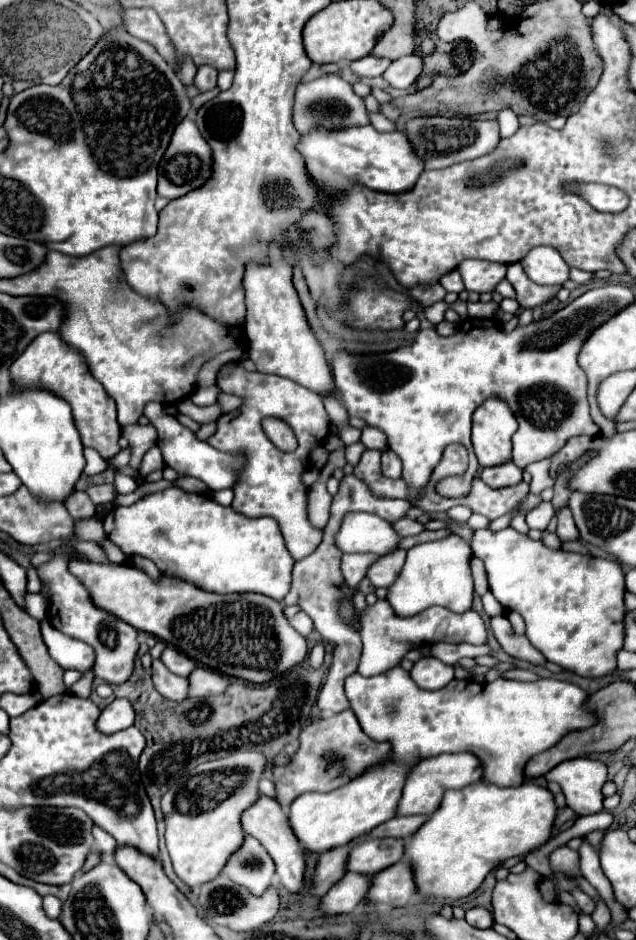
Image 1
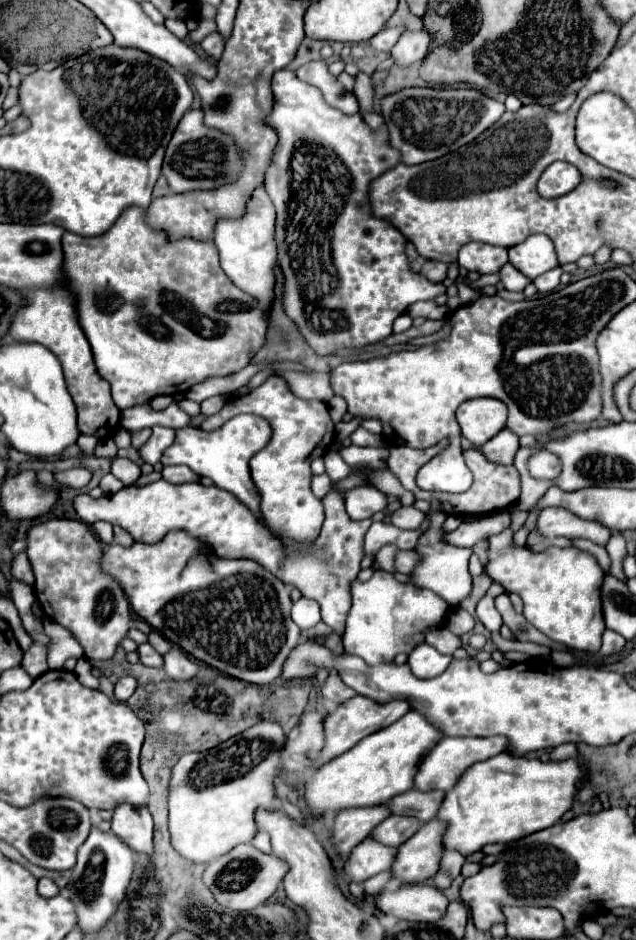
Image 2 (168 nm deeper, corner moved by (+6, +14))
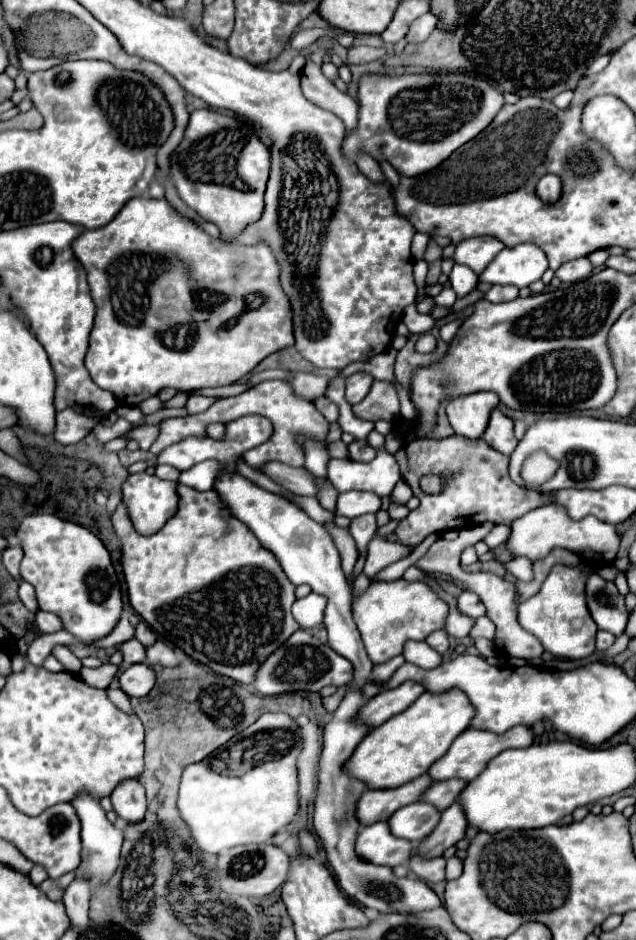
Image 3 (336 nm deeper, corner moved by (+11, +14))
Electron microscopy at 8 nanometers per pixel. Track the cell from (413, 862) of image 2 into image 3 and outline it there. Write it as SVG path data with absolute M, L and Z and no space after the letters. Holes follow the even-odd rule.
M456 800L448 810L442 812L442 818L440 818L440 824L436 826L436 830L428 838L424 838L424 842L418 844L418 852L424 858L442 856L442 852L446 848L454 846L458 840L462 840L466 836L466 828L468 828L468 822L466 822L464 810L462 810L460 802Z

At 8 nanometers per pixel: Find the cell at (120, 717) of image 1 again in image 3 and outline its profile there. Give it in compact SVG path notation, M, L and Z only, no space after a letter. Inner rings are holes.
M132 664L120 674L120 686L128 696L146 696L156 684L156 674L148 664Z

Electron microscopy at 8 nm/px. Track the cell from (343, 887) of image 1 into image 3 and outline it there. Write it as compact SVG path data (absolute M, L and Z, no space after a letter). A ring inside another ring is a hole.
M374 822L362 828L356 840L356 854L372 864L384 864L394 868L408 862L412 854L412 844L404 838L396 838L390 832L388 822Z

